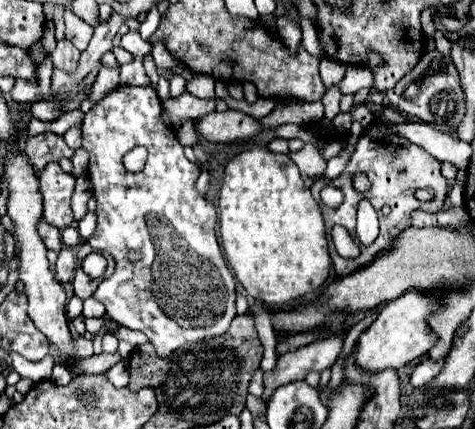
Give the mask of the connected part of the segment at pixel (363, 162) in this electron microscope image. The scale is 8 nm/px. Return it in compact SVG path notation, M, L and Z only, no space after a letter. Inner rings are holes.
M383 108L383 110L377 112L375 116L377 117L375 118L377 122L371 124L371 128L369 128L369 130L373 130L375 134L363 132L363 134L359 136L359 140L355 142L355 148L353 148L353 152L351 152L351 158L349 158L345 170L343 170L337 178L333 178L333 180L317 180L317 182L311 186L311 192L313 192L315 200L319 202L319 206L321 206L321 210L323 210L323 218L325 218L325 226L327 226L327 236L331 234L331 228L337 224L337 226L347 228L347 232L355 238L355 214L357 214L357 204L361 202L361 196L363 196L363 194L359 194L359 192L351 186L351 176L353 176L357 170L361 170L361 172L367 172L369 180L373 180L371 190L369 190L369 194L367 194L365 198L371 202L371 206L373 206L373 208L377 210L377 214L379 214L379 222L381 222L379 238L377 238L371 246L363 246L363 244L361 244L361 246L359 246L359 248L361 248L361 256L355 258L355 260L341 258L341 256L335 252L333 244L331 244L329 248L331 248L331 258L333 258L333 270L335 270L337 276L347 276L347 274L353 274L355 270L361 270L361 268L369 266L377 256L385 254L385 252L393 246L395 238L397 238L405 228L411 226L411 214L413 214L415 210L439 212L439 210L445 206L445 198L447 198L447 192L449 192L449 184L447 184L447 180L445 180L443 174L441 174L441 162L435 160L431 154L427 154L421 146L411 144L407 138L403 138L403 136L395 130L397 124L405 122L405 116L401 116L401 114L399 114L397 110L393 110L393 108ZM327 184L331 184L331 186L335 186L335 188L339 188L339 190L343 192L345 198L343 198L341 206L337 206L337 208L327 208L327 206L321 202L319 192L321 192L321 188L327 186ZM419 188L433 188L433 190L437 192L435 200L433 200L433 202L419 202L419 200L415 198L415 190L419 190Z

